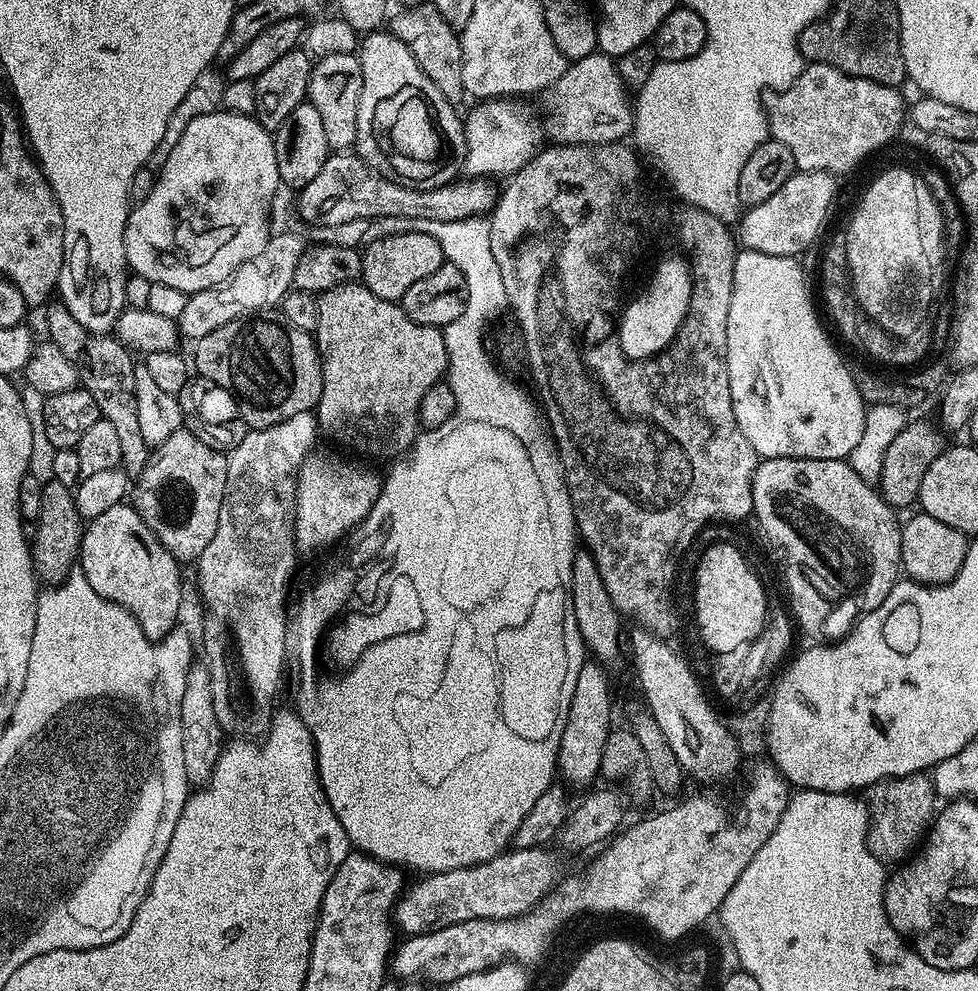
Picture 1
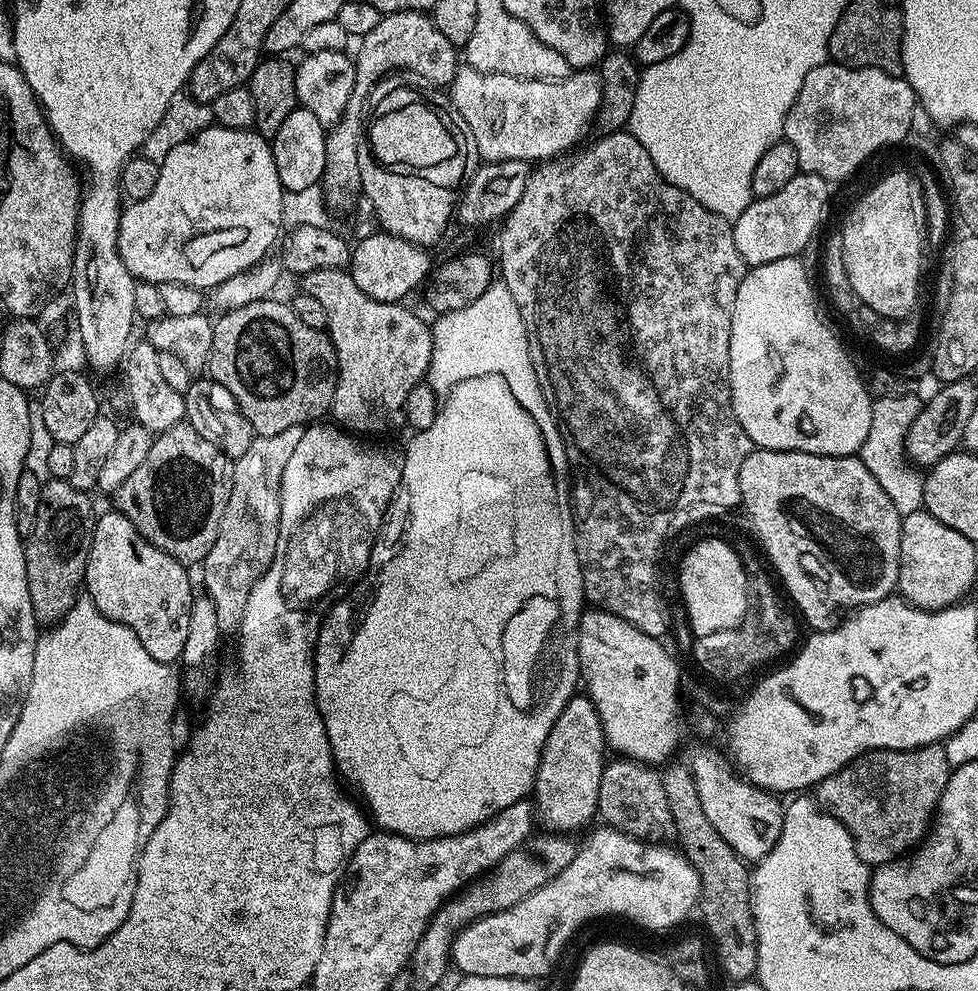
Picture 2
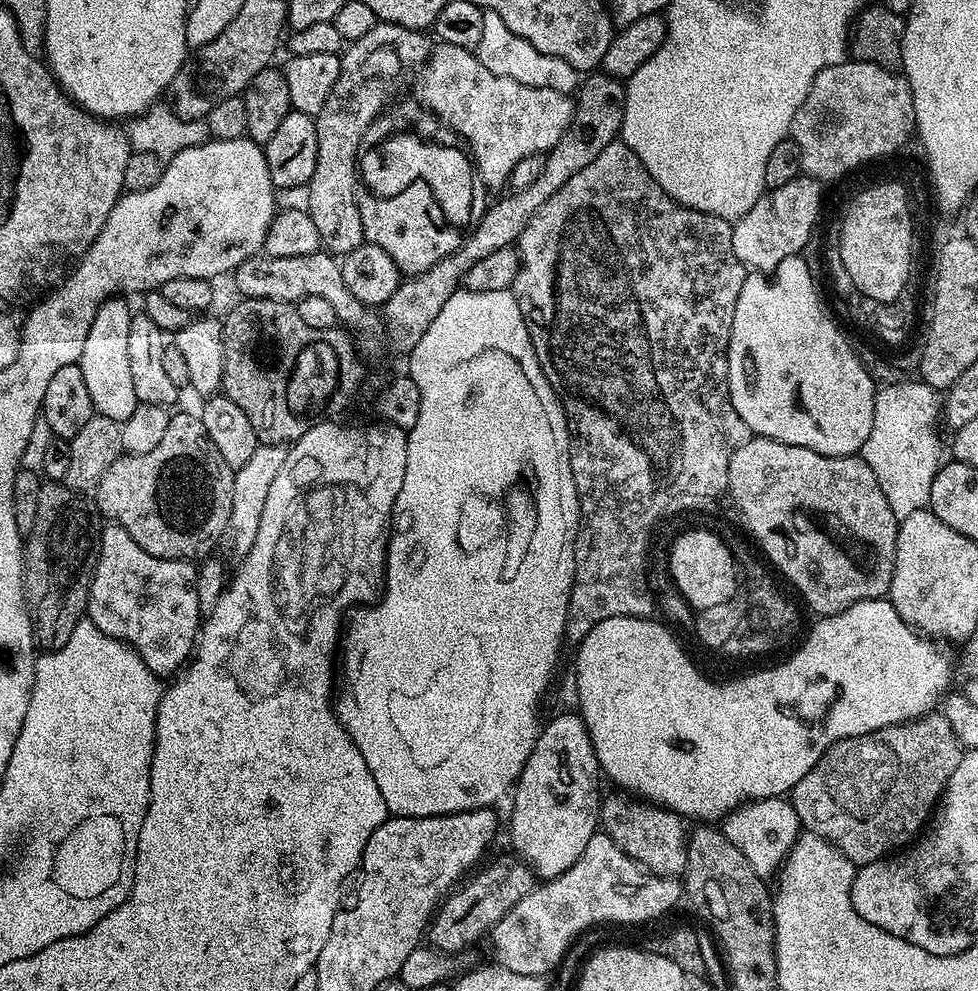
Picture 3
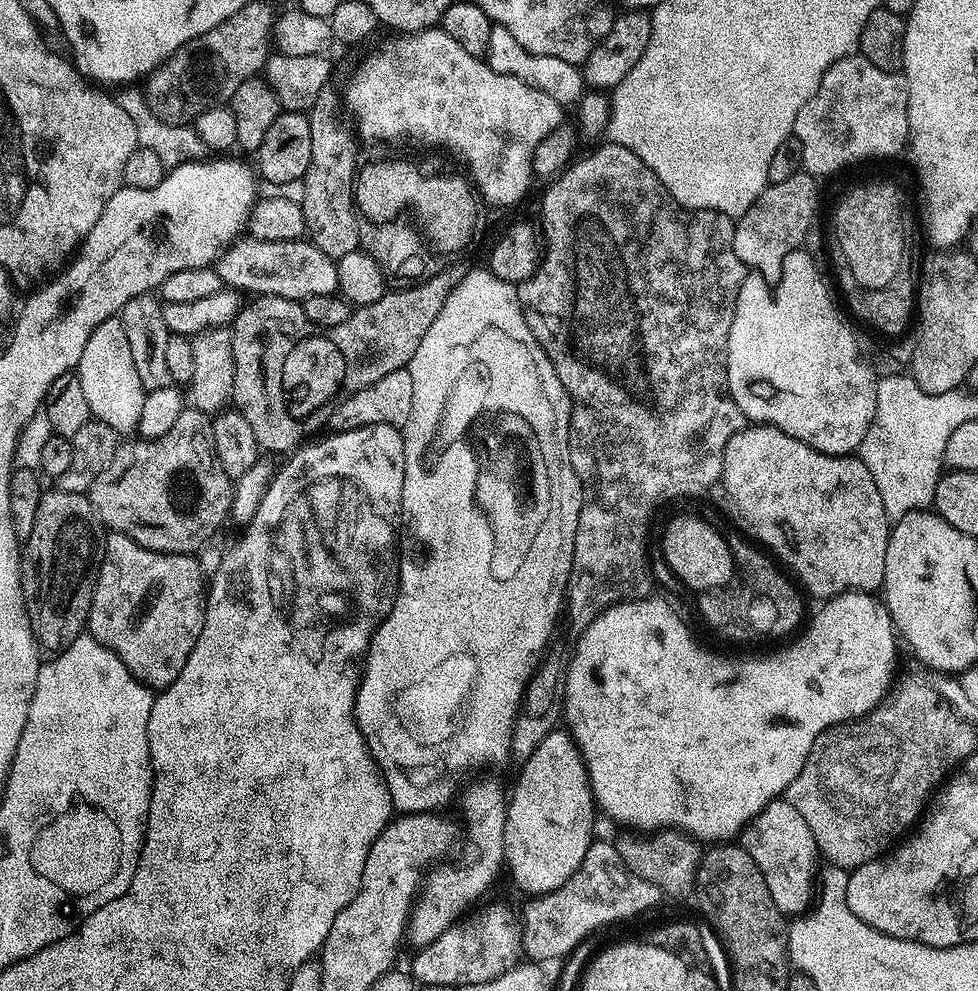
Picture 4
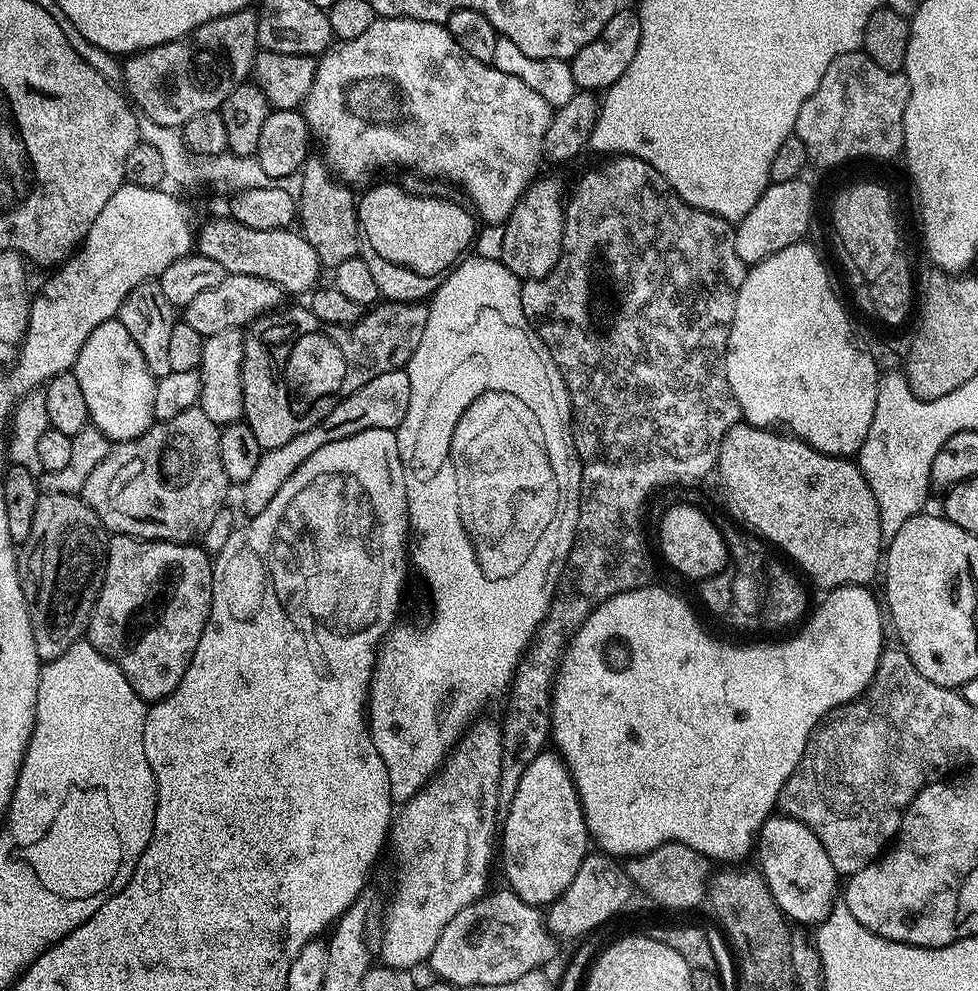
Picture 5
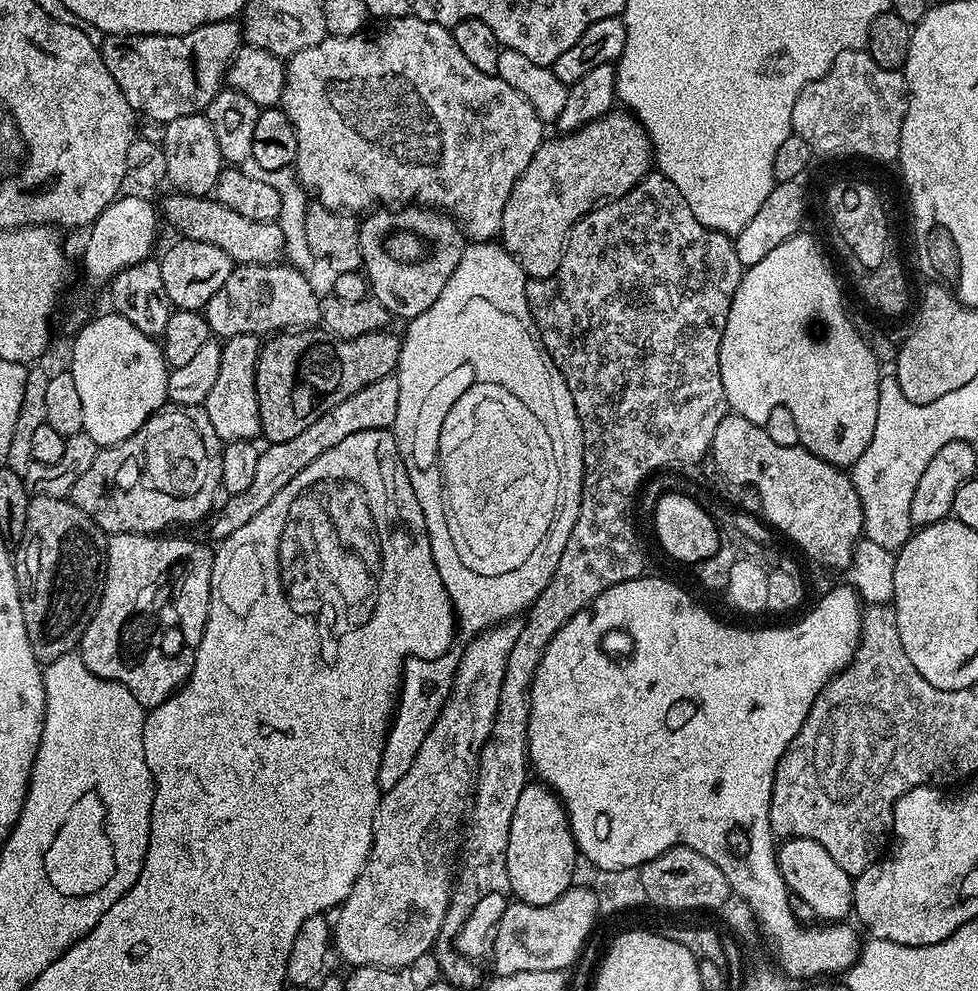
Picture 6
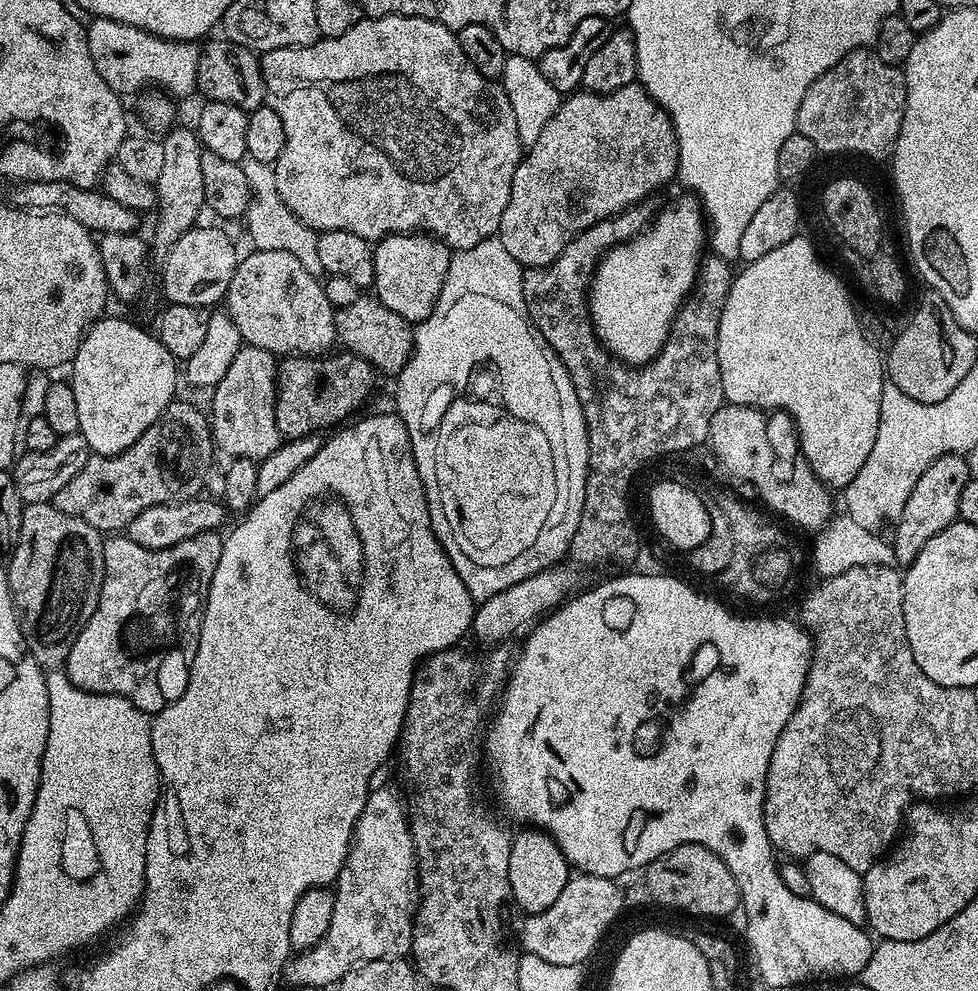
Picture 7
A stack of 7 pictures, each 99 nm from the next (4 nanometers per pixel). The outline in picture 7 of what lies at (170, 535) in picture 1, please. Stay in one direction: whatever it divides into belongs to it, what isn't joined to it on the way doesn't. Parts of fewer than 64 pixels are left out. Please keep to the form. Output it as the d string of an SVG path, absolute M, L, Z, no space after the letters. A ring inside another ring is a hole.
M181 398L173 399L168 406L168 411L149 426L142 434L142 438L138 438L138 442L134 442L134 446L130 446L124 452L119 452L117 456L97 456L89 455L86 466L82 466L82 470L78 474L74 474L74 478L70 478L70 482L66 482L66 486L62 486L62 490L58 490L58 494L54 494L54 498L50 501L58 510L62 510L62 514L70 514L82 518L82 522L86 522L90 526L94 526L101 534L116 534L121 530L127 529L130 522L134 522L134 518L138 518L138 514L142 514L142 510L150 510L150 506L162 506L163 504L177 504L183 500L195 500L201 495L202 489L206 484L206 473L200 465L200 448L212 448L214 441L212 439L212 429L210 420L207 415L204 416L192 404L187 404Z

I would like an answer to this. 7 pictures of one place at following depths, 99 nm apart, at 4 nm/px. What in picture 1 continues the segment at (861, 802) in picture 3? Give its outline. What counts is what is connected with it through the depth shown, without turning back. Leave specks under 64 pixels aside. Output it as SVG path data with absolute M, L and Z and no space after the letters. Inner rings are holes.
M917 774L893 776L891 780L879 780L867 789L866 803L869 815L868 845L870 850L879 860L884 861L885 865L892 866L897 862L907 861L925 839L938 808L938 797L933 777L928 774Z

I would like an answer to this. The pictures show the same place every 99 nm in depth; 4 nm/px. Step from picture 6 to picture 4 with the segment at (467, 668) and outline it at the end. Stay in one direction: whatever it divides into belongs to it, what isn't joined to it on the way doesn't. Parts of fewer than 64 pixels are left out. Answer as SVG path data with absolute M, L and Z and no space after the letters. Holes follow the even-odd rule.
M484 776L481 780L474 781L460 796L460 812L464 815L464 828L468 831L464 853L457 864L441 863L436 866L441 868L433 867L427 873L408 917L406 940L407 943L412 943L413 949L416 950L434 942L440 934L459 921L466 910L472 908L471 904L495 882L496 875L505 867L504 831L508 801L506 788L500 785L499 778Z

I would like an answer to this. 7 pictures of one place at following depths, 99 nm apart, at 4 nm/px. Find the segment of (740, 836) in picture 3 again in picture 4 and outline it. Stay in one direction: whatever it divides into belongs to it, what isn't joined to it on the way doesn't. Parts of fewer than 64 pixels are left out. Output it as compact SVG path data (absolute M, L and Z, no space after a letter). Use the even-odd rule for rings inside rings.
M777 798L770 801L757 814L756 819L742 833L742 847L750 854L750 858L754 858L754 866L758 866L758 870L762 870L762 878L766 878L766 886L770 886L770 898L774 898L774 906L778 906L780 912L804 914L809 911L810 905L818 892L816 843L814 842L814 834L810 834L810 826L806 826L802 814L798 814L798 810L794 810L794 806L790 806L790 802L786 798Z

